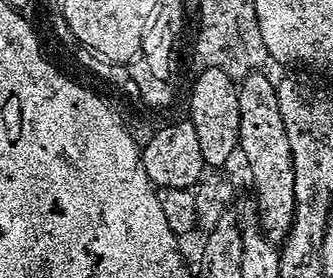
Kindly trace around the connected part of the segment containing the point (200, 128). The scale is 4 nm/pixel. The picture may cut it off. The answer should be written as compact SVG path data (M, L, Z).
M210 67L198 70L197 80L193 83L193 92L189 95L188 122L195 125L199 137L199 149L203 153L206 168L221 169L238 150L239 137L239 97L238 84L223 69Z

